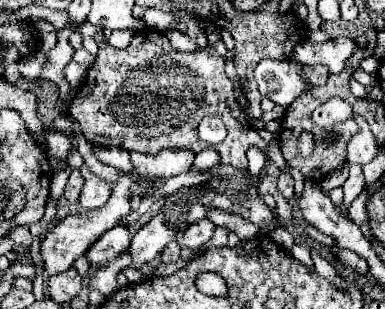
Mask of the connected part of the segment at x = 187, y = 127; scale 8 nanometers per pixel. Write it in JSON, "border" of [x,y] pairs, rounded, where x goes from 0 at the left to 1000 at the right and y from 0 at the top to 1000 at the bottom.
{"border":[[[400,94],[353,100],[327,159],[265,152],[255,165],[249,204],[229,230],[218,275],[203,288],[182,366],[203,385],[218,443],[239,469],[296,469],[369,495],[416,495],[421,482],[519,495],[551,469],[514,443],[514,398],[535,372],[566,372],[592,411],[592,443],[571,463],[571,482],[561,482],[571,534],[603,534],[618,553],[634,553],[644,540],[639,489],[649,476],[681,482],[696,515],[696,553],[670,586],[670,628],[678,641],[691,631],[712,638],[727,728],[764,722],[753,650],[717,612],[727,547],[701,521],[691,456],[644,398],[639,366],[623,353],[597,256],[582,236],[582,184],[566,178],[561,159],[535,152],[504,172],[468,172],[442,146],[426,107]]]}

